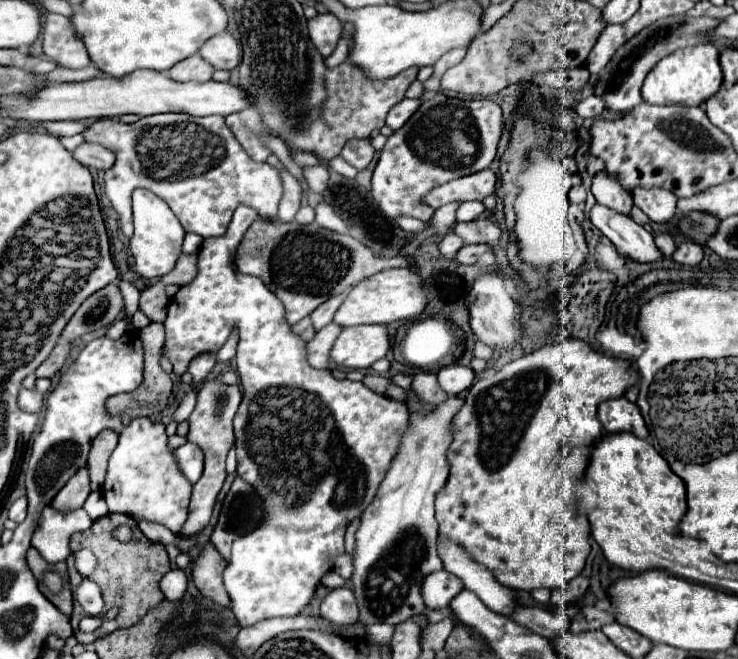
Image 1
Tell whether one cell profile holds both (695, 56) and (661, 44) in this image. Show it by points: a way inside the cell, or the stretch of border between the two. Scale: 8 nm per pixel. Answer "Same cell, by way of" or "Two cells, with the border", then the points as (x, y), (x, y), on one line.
Two cells, with the border (643, 101), (642, 87), (645, 78), (659, 60), (677, 50), (707, 43), (708, 41)

